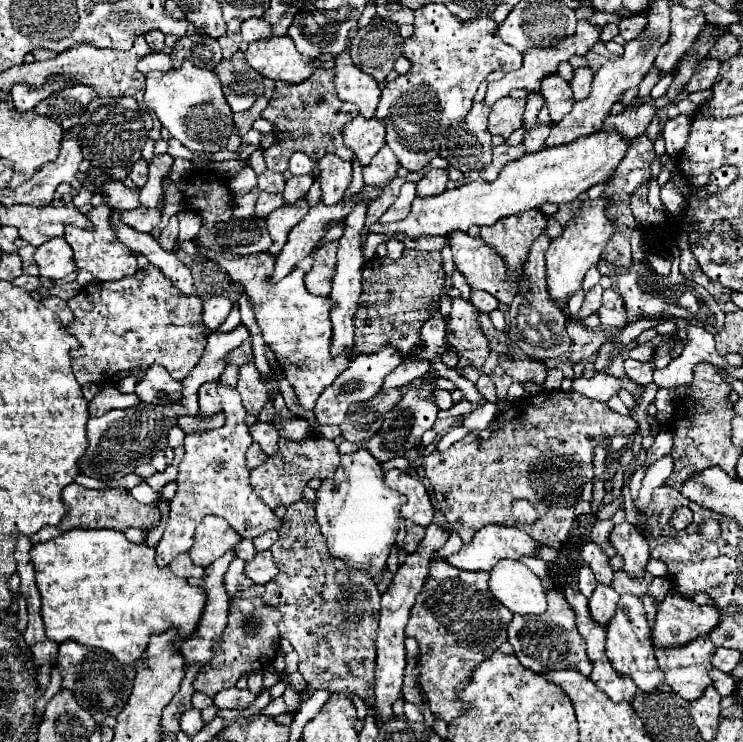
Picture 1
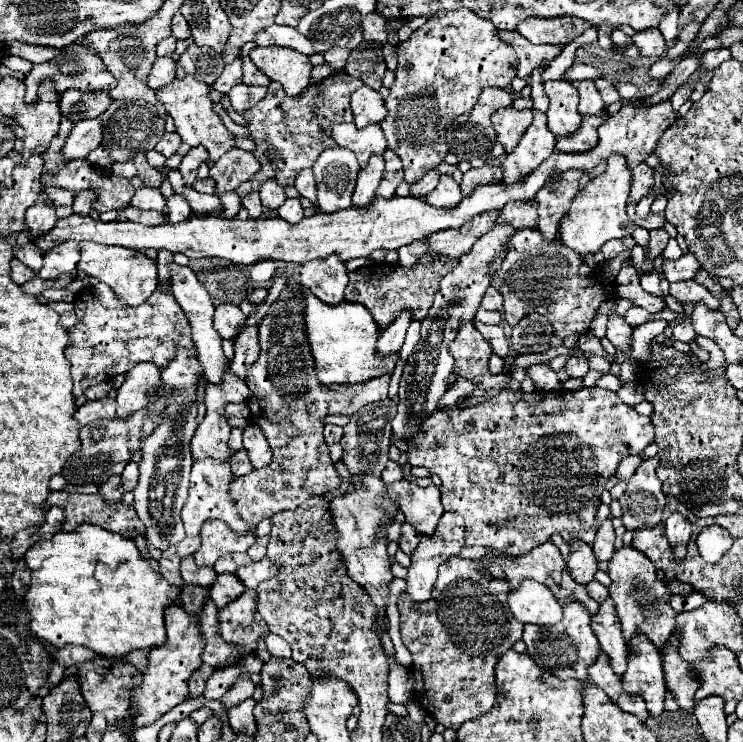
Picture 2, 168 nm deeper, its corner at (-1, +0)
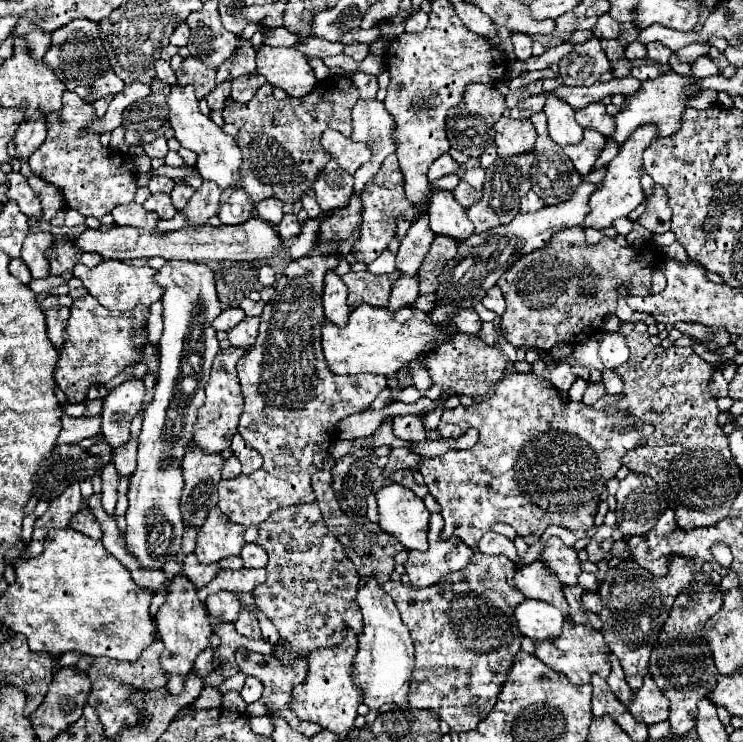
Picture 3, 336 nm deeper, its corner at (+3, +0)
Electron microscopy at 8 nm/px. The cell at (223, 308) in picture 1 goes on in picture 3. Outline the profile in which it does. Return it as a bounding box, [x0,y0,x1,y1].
[213,308,245,332]

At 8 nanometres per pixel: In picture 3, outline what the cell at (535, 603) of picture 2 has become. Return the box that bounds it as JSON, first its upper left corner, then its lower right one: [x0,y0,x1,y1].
[515,600,565,640]

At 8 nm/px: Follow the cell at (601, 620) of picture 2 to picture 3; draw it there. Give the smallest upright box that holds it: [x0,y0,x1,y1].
[607,652,631,708]

